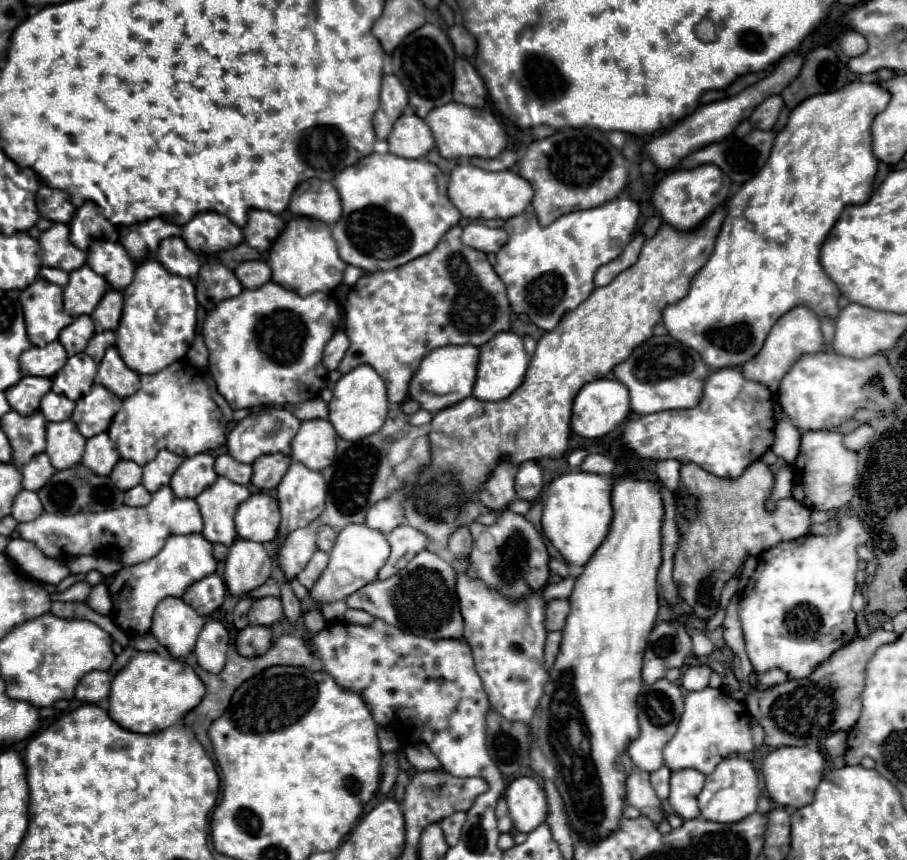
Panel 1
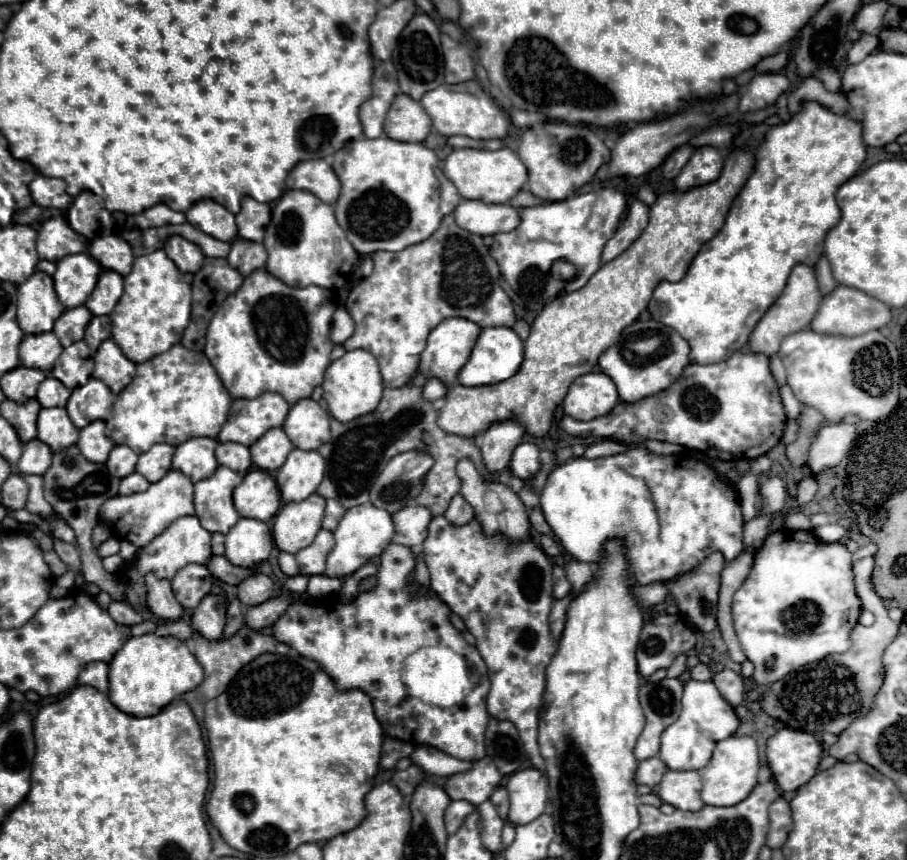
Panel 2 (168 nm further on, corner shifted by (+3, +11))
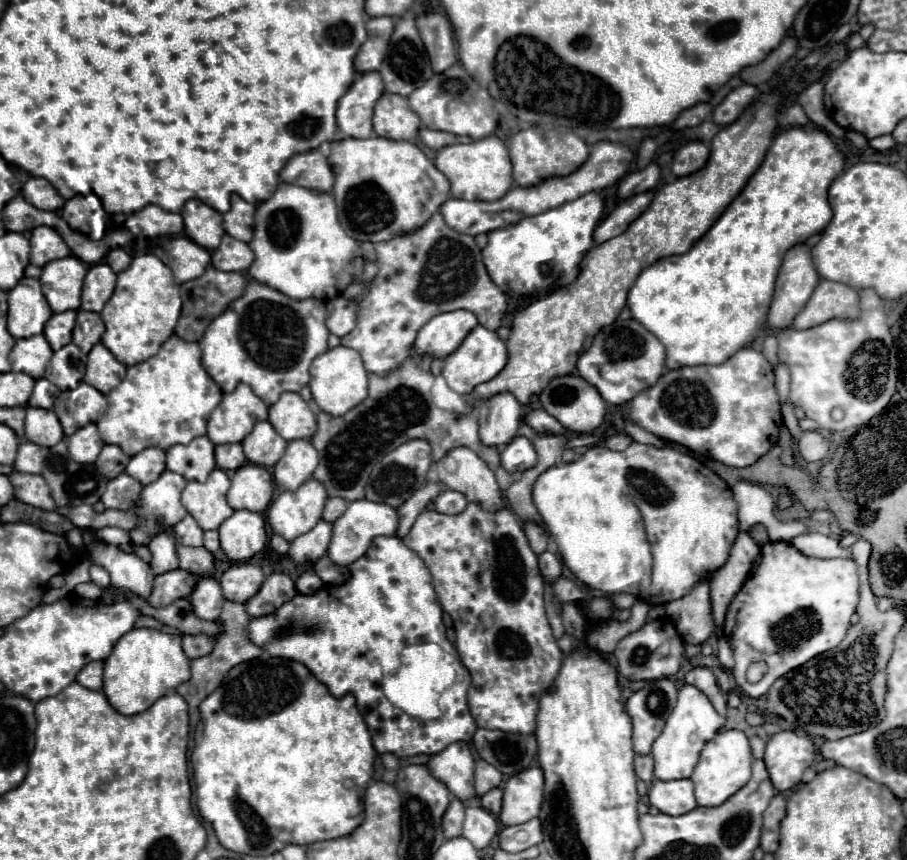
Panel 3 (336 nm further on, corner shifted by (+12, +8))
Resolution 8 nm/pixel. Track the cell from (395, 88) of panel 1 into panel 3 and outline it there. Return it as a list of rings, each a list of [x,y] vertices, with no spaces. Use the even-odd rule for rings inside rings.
[[[378,72],[360,74],[350,90],[340,98],[336,120],[340,130],[352,138],[372,136],[374,104],[382,96],[382,76]]]

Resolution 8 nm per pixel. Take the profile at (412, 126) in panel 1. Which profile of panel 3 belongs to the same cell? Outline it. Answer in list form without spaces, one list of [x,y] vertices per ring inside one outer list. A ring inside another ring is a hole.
[[[384,92],[374,106],[374,132],[390,140],[414,140],[420,130],[420,118],[410,110],[408,100]]]

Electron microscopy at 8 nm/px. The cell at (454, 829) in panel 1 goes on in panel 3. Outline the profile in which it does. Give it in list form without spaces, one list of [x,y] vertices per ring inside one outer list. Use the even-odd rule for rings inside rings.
[[[454,798],[442,818],[442,830],[444,830],[444,836],[446,838],[456,838],[462,834],[462,822],[464,822],[464,804]]]

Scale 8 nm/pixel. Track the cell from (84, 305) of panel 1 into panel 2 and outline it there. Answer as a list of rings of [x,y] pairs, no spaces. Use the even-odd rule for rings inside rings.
[[[85,251],[79,255],[67,255],[59,259],[57,271],[53,273],[59,301],[67,309],[83,305],[91,295],[99,273],[101,273],[101,265]]]

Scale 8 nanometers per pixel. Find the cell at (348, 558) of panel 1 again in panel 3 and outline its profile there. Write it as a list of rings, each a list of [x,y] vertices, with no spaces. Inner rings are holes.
[[[356,500],[350,502],[346,512],[338,518],[338,522],[332,524],[332,540],[328,546],[328,558],[332,564],[338,566],[350,566],[362,554],[366,554],[370,542],[378,536],[394,536],[398,528],[398,514],[394,508],[380,504],[380,502],[368,502],[368,500]]]

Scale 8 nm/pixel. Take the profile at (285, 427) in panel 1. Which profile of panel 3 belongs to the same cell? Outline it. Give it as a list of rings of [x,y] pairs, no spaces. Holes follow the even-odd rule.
[[[240,384],[234,392],[224,394],[218,408],[210,414],[208,438],[218,444],[242,442],[256,422],[268,420],[268,406],[252,392],[250,386]]]

